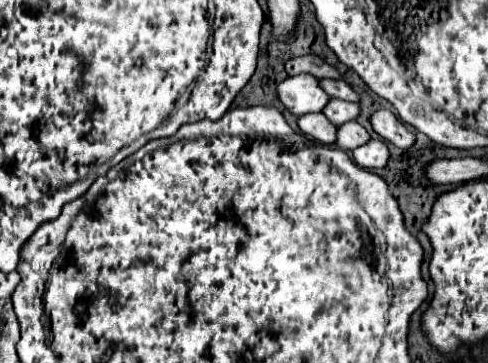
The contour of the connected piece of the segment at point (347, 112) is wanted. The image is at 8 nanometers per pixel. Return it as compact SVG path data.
M330 98L328 104L324 106L322 114L332 122L332 124L344 124L350 122L358 116L358 104L356 102L344 102L338 98Z

